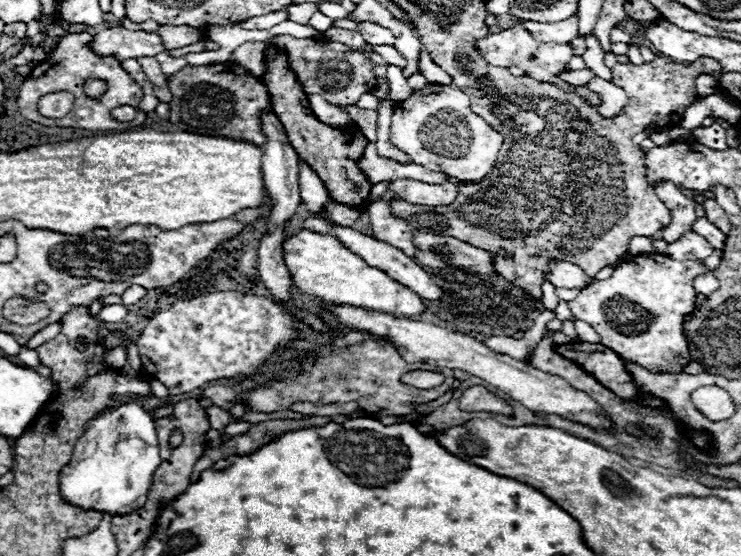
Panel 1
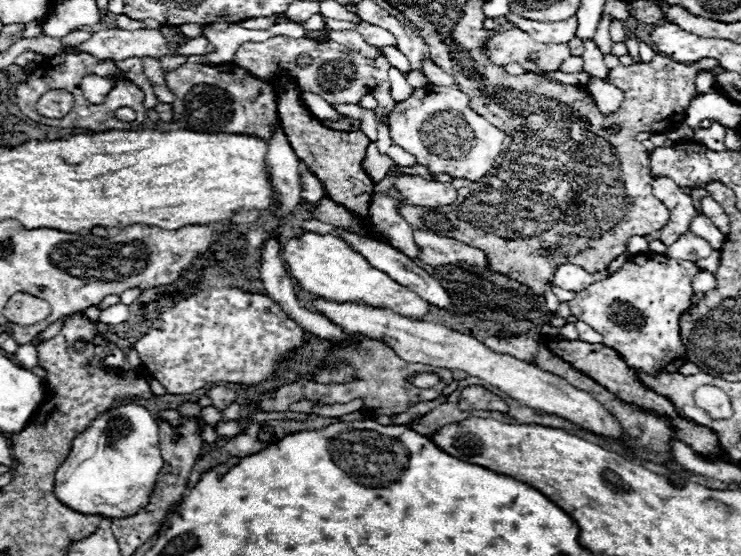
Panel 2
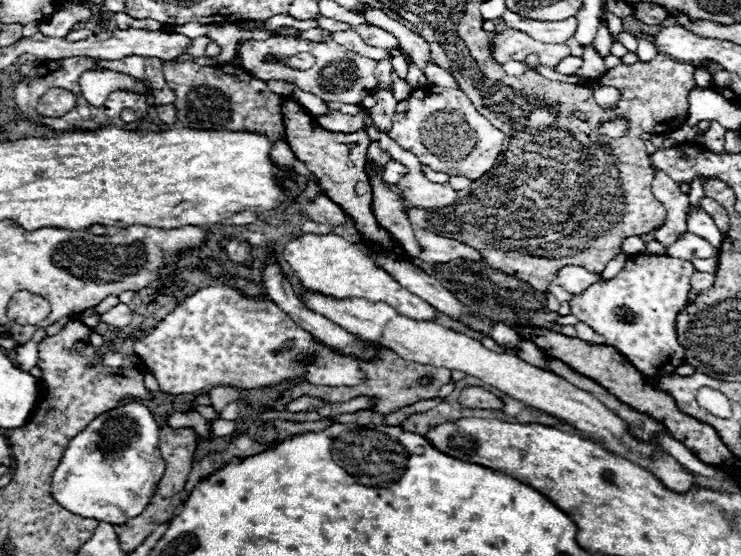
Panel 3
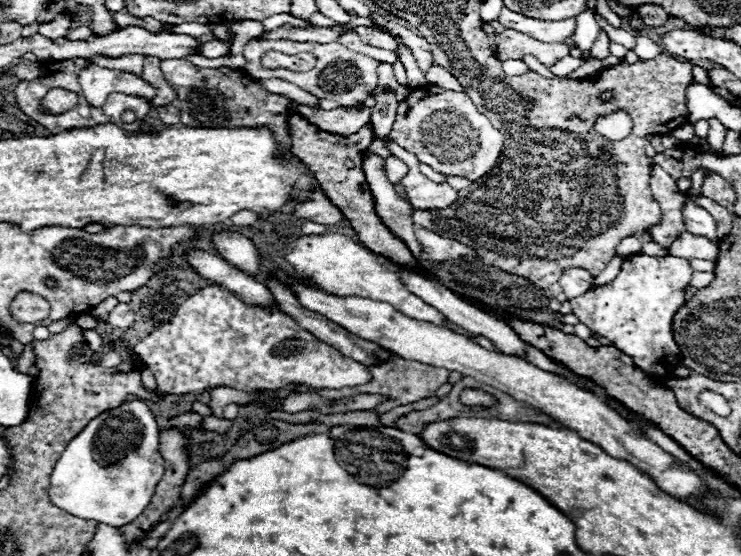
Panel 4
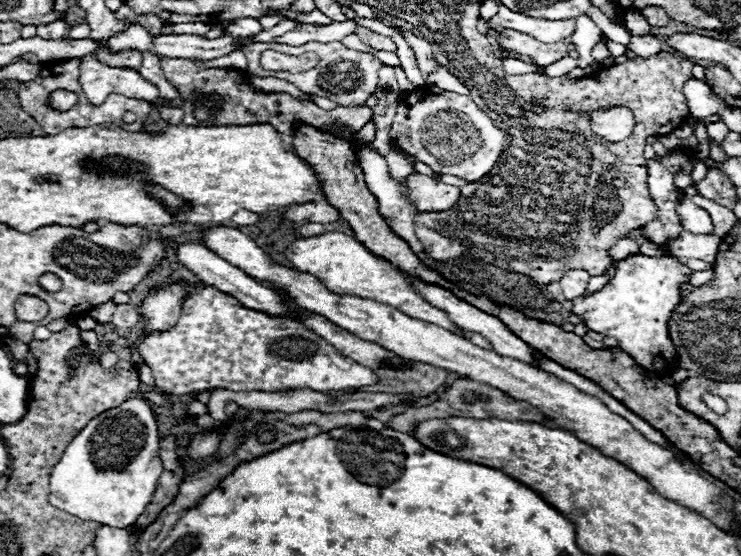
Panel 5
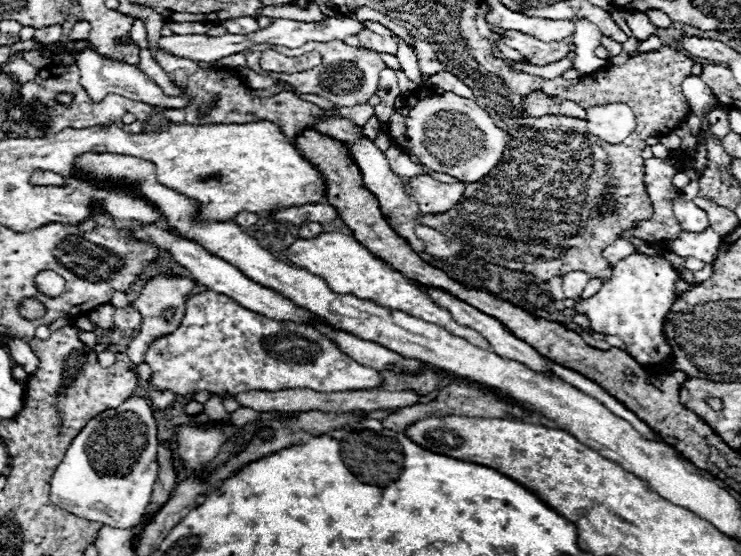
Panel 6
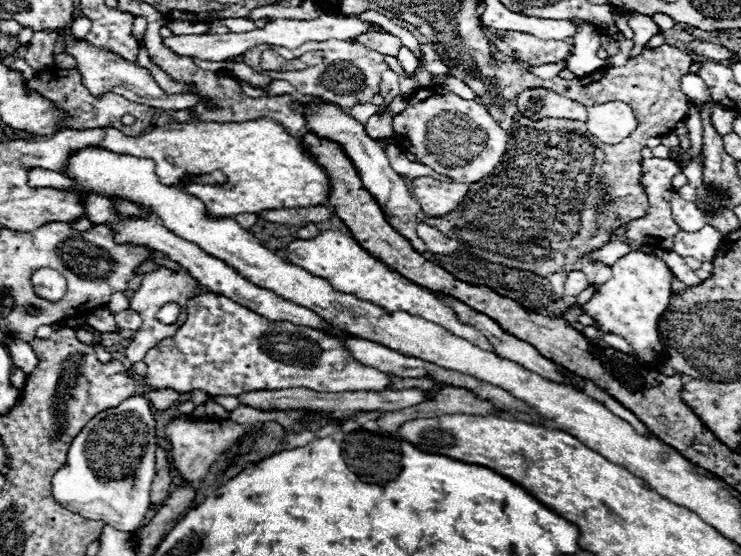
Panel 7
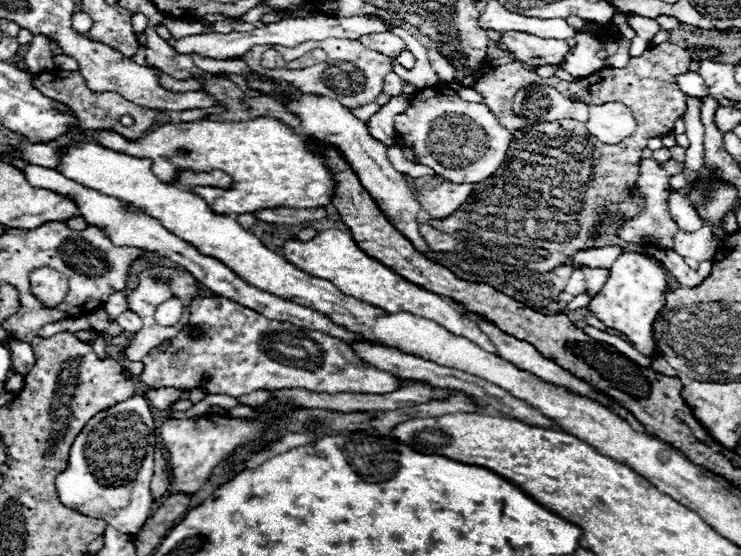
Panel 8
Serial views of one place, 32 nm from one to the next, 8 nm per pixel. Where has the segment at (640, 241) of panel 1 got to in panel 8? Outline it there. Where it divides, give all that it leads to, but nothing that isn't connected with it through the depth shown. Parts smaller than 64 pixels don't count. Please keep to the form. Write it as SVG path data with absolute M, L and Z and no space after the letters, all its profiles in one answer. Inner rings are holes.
M614 244L614 246L604 246L598 250L588 250L588 252L580 252L574 256L574 264L586 264L592 268L610 268L610 264L614 260L618 260L618 256L624 254L622 246Z

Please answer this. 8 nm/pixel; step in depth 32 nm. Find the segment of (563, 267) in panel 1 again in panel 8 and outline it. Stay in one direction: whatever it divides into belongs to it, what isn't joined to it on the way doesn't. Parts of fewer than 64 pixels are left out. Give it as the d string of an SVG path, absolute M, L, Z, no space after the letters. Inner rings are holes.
M580 270L572 272L572 276L570 276L570 280L568 280L564 292L572 294L572 296L578 296L578 294L584 292L584 290L586 290L586 278L584 278L584 274L582 274Z

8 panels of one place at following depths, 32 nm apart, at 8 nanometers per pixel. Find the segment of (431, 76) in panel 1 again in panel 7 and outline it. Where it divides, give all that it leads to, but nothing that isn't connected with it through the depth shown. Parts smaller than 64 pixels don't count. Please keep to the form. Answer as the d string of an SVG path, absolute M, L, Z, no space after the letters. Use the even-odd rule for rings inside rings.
M434 76L434 84L440 84L440 88L444 90L450 90L450 92L456 92L460 98L468 98L468 100L478 100L478 96L458 78L454 76Z

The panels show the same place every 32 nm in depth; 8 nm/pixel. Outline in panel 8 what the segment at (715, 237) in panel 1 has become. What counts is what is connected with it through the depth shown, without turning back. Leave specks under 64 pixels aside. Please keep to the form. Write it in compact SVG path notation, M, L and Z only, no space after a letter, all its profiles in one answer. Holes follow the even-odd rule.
M678 192L670 194L668 208L670 208L670 216L678 224L678 228L684 228L686 232L696 232L696 228L704 226L704 220L696 212L696 208L690 202L686 202Z

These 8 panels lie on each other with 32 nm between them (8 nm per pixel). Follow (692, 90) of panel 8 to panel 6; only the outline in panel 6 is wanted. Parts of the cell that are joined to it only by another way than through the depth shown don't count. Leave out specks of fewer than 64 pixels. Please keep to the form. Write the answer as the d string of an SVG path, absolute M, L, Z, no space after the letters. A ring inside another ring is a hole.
M688 76L682 84L682 92L684 96L688 96L690 112L700 118L708 116L718 106L718 100L712 96L712 90L698 76Z

